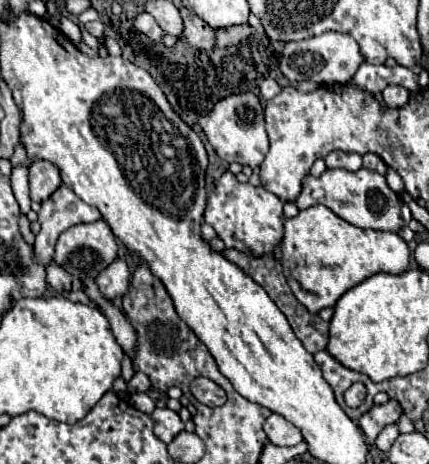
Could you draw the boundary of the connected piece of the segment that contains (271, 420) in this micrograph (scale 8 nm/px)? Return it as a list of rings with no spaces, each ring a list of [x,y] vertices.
[[[270,414],[262,428],[264,428],[268,440],[276,446],[296,446],[302,442],[300,430],[294,424],[290,424],[288,420],[284,420],[280,414]]]

